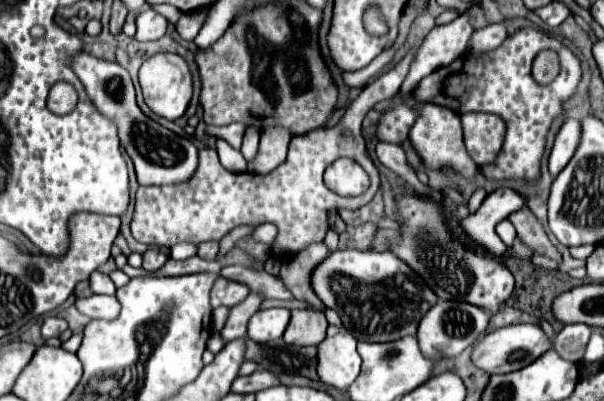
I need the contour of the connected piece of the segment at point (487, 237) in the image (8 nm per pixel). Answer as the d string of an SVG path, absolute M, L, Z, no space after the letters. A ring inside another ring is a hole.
M500 188L484 198L476 214L460 220L460 228L464 230L464 234L468 234L472 242L482 246L490 254L502 256L506 254L506 244L496 236L494 228L498 222L502 222L522 206L524 206L524 198L520 194L516 194L510 188Z

